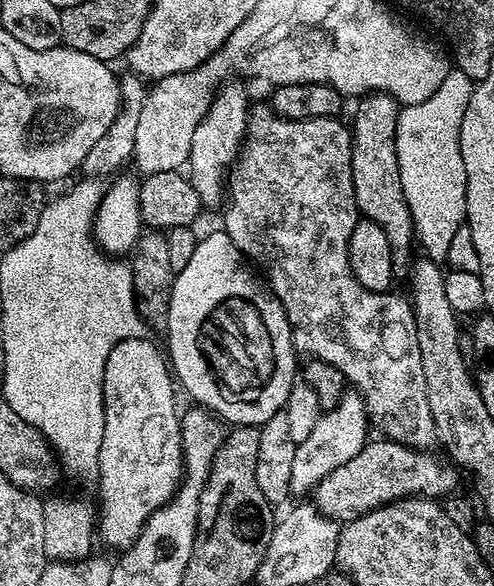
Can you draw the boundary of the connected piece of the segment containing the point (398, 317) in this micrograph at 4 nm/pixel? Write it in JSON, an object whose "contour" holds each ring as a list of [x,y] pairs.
{"contour":[[[265,103],[258,104],[249,109],[246,121],[246,139],[244,150],[238,153],[237,160],[232,165],[232,171],[228,176],[228,199],[225,201],[226,224],[224,231],[228,238],[232,238],[235,246],[242,251],[247,261],[259,264],[266,271],[265,279],[271,292],[277,296],[284,306],[286,317],[292,330],[294,339],[294,351],[303,357],[323,360],[336,370],[340,370],[346,378],[347,385],[353,391],[359,392],[366,402],[366,410],[371,421],[374,420],[382,427],[381,435],[387,440],[395,440],[409,448],[419,450],[430,450],[438,444],[438,431],[436,422],[432,418],[432,406],[428,406],[428,382],[424,382],[424,358],[420,358],[420,342],[416,342],[416,322],[414,321],[414,310],[411,301],[405,295],[397,296],[394,290],[388,292],[373,292],[364,290],[360,282],[350,269],[348,262],[348,242],[352,238],[352,230],[360,219],[356,194],[352,186],[352,150],[350,141],[352,132],[341,123],[341,119],[329,116],[328,118],[308,118],[307,120],[285,120],[283,116],[275,116],[273,108]]]}

